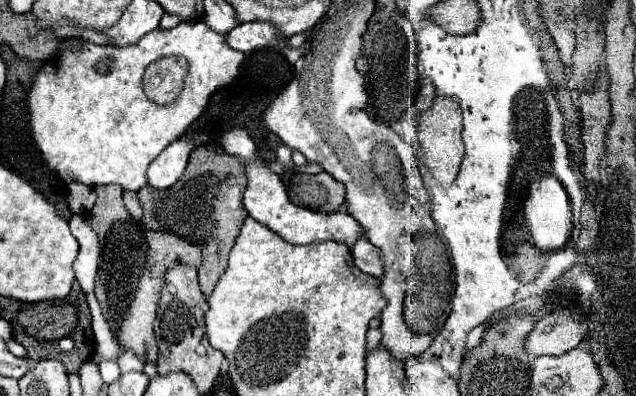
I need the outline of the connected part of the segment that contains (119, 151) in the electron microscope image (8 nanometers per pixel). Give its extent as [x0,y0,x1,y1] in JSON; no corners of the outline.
[25,21,245,191]

